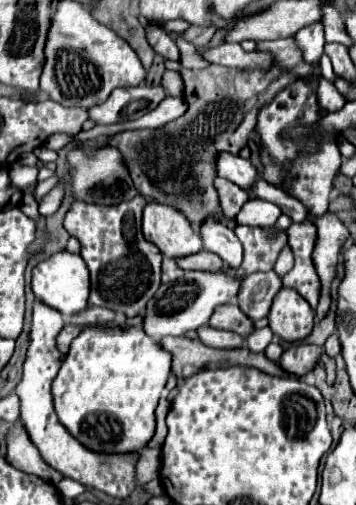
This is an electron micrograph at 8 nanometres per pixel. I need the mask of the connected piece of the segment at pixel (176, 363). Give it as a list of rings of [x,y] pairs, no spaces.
[[[164,337],[160,343],[164,345],[164,349],[168,349],[172,353],[172,371],[176,373],[178,379],[188,377],[188,375],[192,375],[196,371],[202,371],[202,369],[224,369],[224,367],[230,367],[230,365],[254,367],[254,369],[260,369],[264,373],[278,375],[278,377],[296,377],[296,375],[284,371],[276,361],[270,361],[264,353],[252,353],[246,347],[238,347],[238,349],[212,349],[212,347],[202,345],[198,339],[188,339],[188,337]]]

